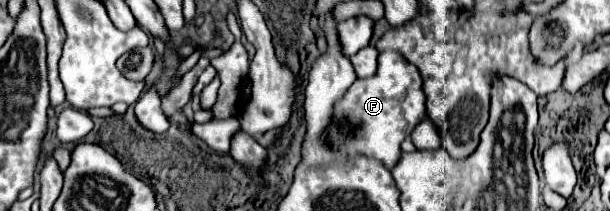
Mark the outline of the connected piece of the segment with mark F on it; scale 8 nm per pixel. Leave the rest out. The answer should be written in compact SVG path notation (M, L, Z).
M384 50L378 56L378 72L372 78L358 78L336 104L326 138L346 154L370 154L392 168L400 156L400 142L410 136L424 116L426 106L420 72L402 54L396 54L396 50Z

